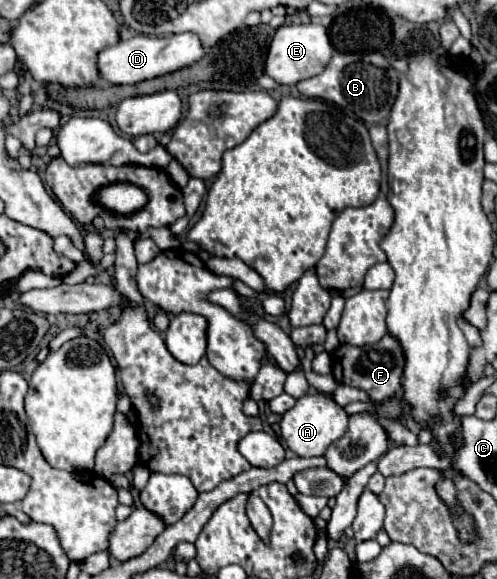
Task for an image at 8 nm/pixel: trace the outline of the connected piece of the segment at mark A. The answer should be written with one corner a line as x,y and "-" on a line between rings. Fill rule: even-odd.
306,394
294,408
290,408
280,422
282,440
298,456
322,456
332,442
336,442
348,428
348,414
328,394

